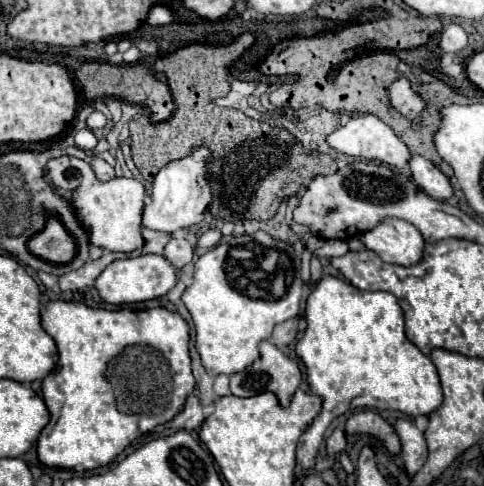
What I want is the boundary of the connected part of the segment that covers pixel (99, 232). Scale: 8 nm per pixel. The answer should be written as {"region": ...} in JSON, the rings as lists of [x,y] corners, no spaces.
{"region":[[[61,155],[47,163],[47,177],[57,189],[71,193],[71,209],[83,229],[89,233],[89,243],[109,251],[131,253],[143,245],[141,237],[141,211],[143,211],[143,183],[137,179],[115,177],[111,181],[99,181],[91,165],[83,159]]]}

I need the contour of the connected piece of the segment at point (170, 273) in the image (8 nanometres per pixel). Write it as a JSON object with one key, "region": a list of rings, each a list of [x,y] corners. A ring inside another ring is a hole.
{"region":[[[139,255],[139,257],[113,261],[97,277],[95,289],[99,291],[103,301],[111,305],[125,305],[125,303],[141,303],[163,297],[175,287],[175,283],[177,283],[177,269],[163,255]]]}

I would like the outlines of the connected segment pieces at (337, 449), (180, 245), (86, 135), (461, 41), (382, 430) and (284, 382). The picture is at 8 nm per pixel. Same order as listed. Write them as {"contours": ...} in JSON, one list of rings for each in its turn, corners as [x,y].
{"contours":[[[[335,429],[331,433],[331,437],[327,439],[327,453],[329,457],[333,457],[335,453],[341,453],[345,449],[345,433],[343,429]]],[[[171,237],[169,243],[163,249],[163,255],[177,267],[181,269],[193,259],[193,247],[185,241],[185,237]]],[[[81,129],[81,131],[75,135],[75,145],[77,145],[79,149],[83,149],[83,151],[91,151],[91,149],[95,147],[95,143],[97,143],[97,137],[95,137],[93,131],[89,131],[89,129]]],[[[451,23],[443,29],[441,39],[439,39],[439,47],[443,53],[457,53],[467,45],[467,33],[463,31],[461,25]]],[[[373,411],[353,413],[345,423],[345,433],[353,435],[353,431],[365,431],[369,435],[375,435],[375,437],[383,439],[391,453],[401,451],[401,443],[399,443],[399,437],[397,437],[395,429],[381,415],[377,415]]],[[[261,341],[259,351],[261,351],[261,357],[247,371],[231,375],[231,383],[229,383],[231,393],[235,397],[253,397],[253,395],[259,395],[263,391],[273,391],[279,397],[279,403],[283,407],[289,407],[291,397],[293,397],[295,389],[301,383],[301,369],[299,369],[299,365],[293,359],[289,359],[285,353],[281,353],[271,341]]]]}

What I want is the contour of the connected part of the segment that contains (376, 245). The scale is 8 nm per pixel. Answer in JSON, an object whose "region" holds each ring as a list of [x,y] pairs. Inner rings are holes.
{"region":[[[385,217],[373,229],[361,233],[359,239],[367,249],[375,251],[385,263],[405,267],[419,263],[425,247],[423,235],[417,231],[417,227],[393,217]]]}

